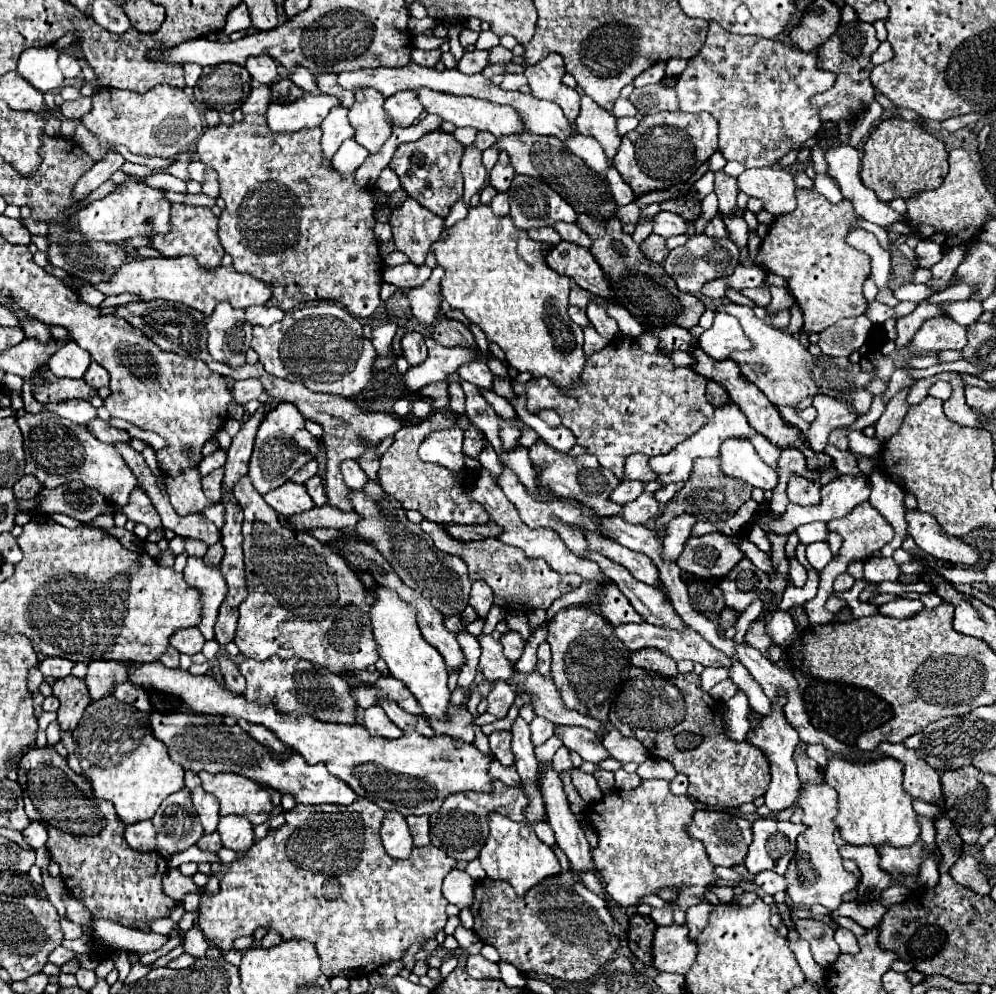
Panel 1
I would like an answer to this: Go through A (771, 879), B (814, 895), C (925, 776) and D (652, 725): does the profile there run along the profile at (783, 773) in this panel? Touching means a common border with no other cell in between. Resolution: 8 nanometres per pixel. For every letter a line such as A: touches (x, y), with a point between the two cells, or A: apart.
A: apart
B: touches (798, 794)
C: apart
D: touches (767, 760)

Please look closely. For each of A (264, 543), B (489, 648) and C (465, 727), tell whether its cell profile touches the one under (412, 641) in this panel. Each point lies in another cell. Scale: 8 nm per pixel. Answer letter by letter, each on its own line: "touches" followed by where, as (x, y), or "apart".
A: touches (371, 625)
B: apart
C: touches (440, 719)

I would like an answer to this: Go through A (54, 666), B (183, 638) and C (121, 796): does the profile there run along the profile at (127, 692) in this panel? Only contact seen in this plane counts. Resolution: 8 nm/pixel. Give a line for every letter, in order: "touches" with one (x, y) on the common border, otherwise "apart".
A: apart
B: apart
C: touches (129, 704)

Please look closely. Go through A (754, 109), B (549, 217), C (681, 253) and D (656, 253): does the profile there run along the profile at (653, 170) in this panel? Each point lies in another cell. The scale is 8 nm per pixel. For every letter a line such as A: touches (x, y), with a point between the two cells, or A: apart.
A: touches (711, 116)
B: apart
C: apart
D: apart

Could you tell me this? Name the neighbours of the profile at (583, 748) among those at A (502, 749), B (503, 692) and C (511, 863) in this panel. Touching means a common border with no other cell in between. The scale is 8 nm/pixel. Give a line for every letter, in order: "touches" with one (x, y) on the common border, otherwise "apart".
A: apart
B: apart
C: apart

